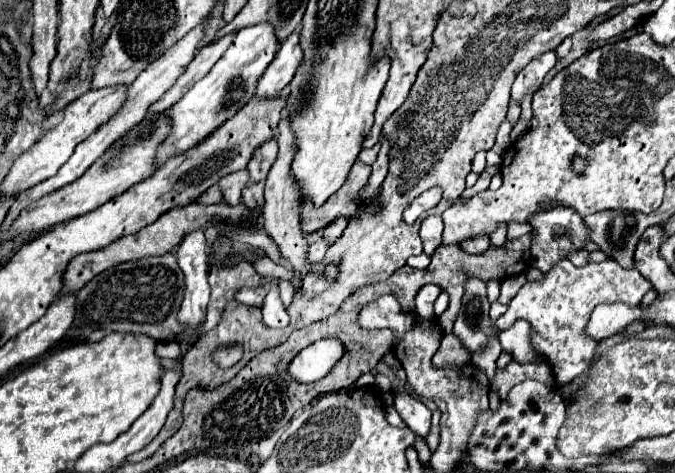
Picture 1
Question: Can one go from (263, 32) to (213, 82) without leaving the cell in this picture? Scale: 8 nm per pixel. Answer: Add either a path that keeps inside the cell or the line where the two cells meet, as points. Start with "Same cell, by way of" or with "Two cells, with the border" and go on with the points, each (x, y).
Same cell, by way of (254, 50)

